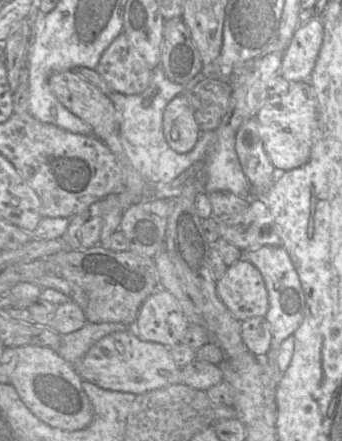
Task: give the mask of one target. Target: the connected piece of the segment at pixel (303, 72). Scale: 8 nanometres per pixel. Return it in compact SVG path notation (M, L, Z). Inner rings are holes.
M321 19L298 26L285 50L280 68L288 82L309 81L322 46L324 27Z

